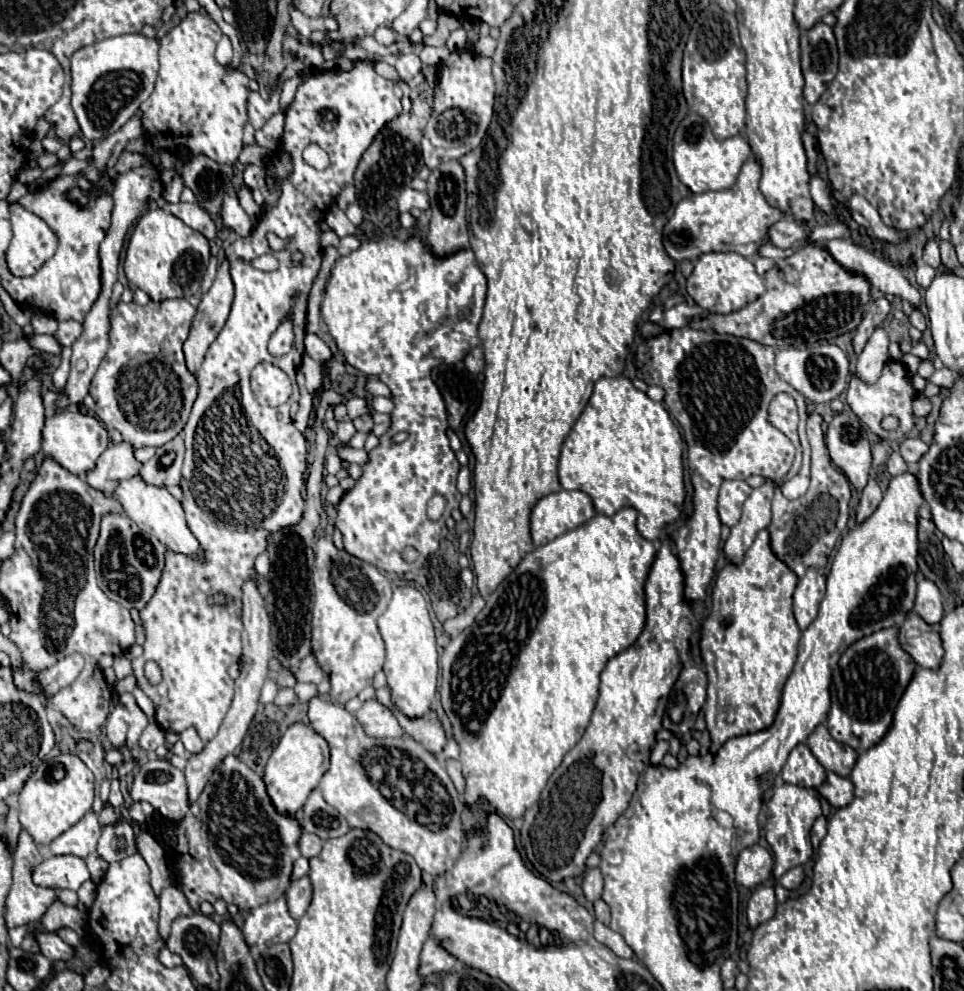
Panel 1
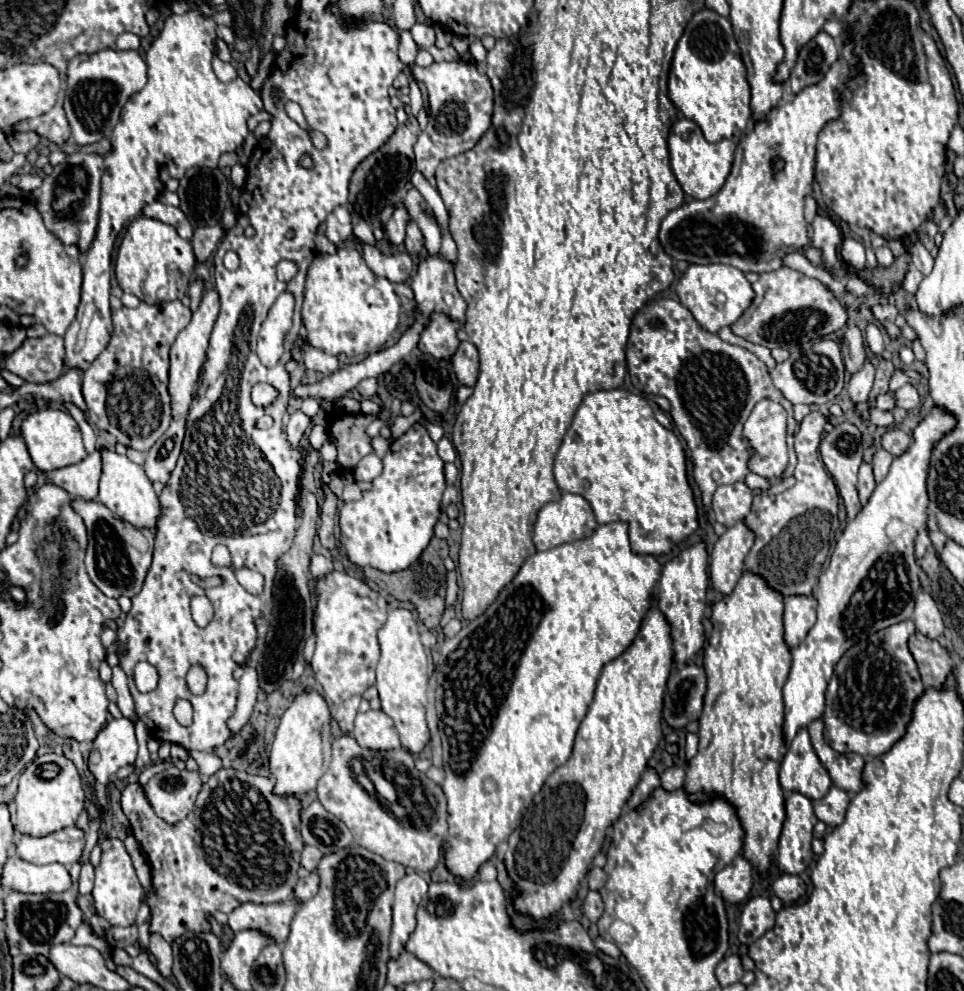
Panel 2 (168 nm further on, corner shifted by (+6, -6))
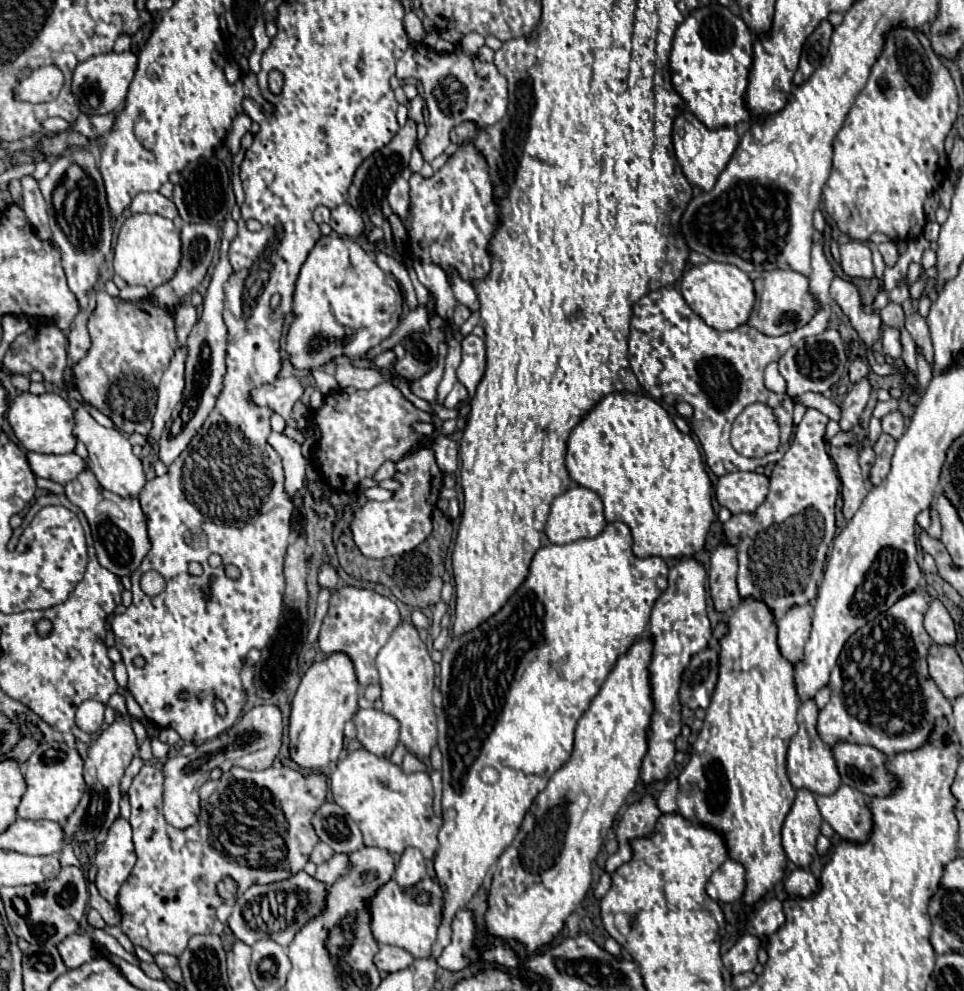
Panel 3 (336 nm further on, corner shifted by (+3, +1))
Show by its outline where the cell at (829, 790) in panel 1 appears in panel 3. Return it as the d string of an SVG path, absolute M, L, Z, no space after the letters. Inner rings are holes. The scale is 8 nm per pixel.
M841 785L833 795L819 795L817 805L823 819L841 839L855 843L865 843L869 839L873 817L867 795L849 785Z

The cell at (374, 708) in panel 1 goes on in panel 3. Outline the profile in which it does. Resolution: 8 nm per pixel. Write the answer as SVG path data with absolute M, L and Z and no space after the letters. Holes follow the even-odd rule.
M359 709L353 723L359 743L377 757L389 757L399 743L399 721L383 711Z

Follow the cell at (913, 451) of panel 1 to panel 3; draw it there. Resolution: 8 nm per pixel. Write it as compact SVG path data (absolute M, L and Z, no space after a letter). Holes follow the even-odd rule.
M891 411L889 415L885 415L881 419L883 425L883 433L889 433L893 439L899 439L905 431L905 423L903 423L903 415L899 411Z

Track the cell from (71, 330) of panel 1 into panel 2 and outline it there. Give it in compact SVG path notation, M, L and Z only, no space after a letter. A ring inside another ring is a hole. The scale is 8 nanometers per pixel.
M56 334L28 338L18 350L6 356L6 370L26 382L44 384L56 380L64 370L64 338Z

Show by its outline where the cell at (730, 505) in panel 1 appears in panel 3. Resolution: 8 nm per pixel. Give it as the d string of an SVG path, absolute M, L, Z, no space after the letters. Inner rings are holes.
M755 471L751 473L727 473L719 477L715 487L715 497L719 505L727 507L731 513L751 513L755 511L769 493L769 479Z

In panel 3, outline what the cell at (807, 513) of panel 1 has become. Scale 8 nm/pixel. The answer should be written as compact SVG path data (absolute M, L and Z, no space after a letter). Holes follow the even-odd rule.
M807 409L801 423L795 429L795 437L791 441L789 451L777 463L771 473L771 491L763 505L755 511L755 515L739 513L733 515L727 523L723 523L725 543L737 547L737 587L741 599L757 599L763 601L777 621L791 607L811 603L817 597L817 583L823 577L827 549L833 543L835 535L835 499L839 493L839 477L835 471L835 463L827 455L825 447L825 425L827 417L817 409Z

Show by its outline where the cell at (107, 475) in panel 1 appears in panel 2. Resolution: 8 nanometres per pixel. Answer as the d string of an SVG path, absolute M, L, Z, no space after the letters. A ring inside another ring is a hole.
M96 450L80 464L72 464L68 468L60 468L56 472L48 472L46 476L60 488L64 488L72 498L80 500L96 500L98 482L102 474L102 454Z

